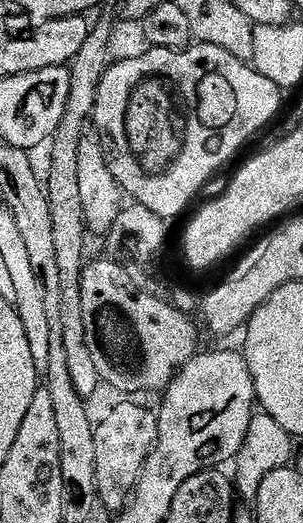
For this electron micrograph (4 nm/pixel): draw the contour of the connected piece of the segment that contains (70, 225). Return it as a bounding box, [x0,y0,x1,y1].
[44,19,115,397]

